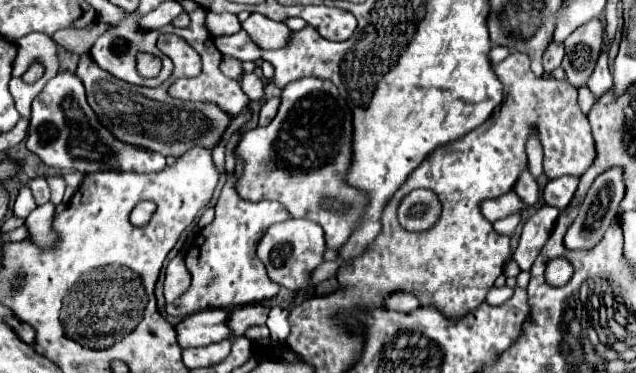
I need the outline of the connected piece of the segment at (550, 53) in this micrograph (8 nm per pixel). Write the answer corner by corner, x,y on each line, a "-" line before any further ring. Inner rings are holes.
552,41
552,45
544,53
544,71
546,71
546,75
550,75
554,69
560,67
562,57
564,57
564,47
562,45
556,45

